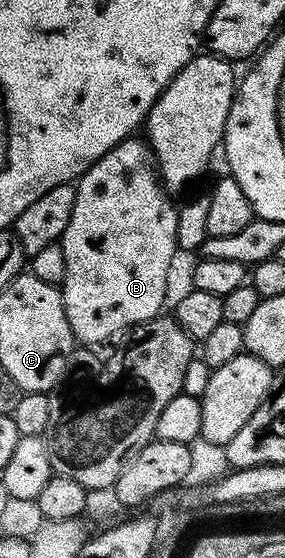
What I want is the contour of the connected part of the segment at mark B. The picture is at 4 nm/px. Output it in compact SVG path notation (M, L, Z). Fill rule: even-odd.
M129 138L114 145L105 156L98 158L85 170L76 184L77 212L70 214L70 226L66 226L64 231L64 309L73 337L84 346L111 341L117 334L131 330L136 324L161 315L163 308L160 307L168 292L168 271L172 268L172 255L178 252L178 218L175 214L160 216L164 212L160 199L166 195L166 189L152 165L154 157L147 143L143 139L136 139Z

